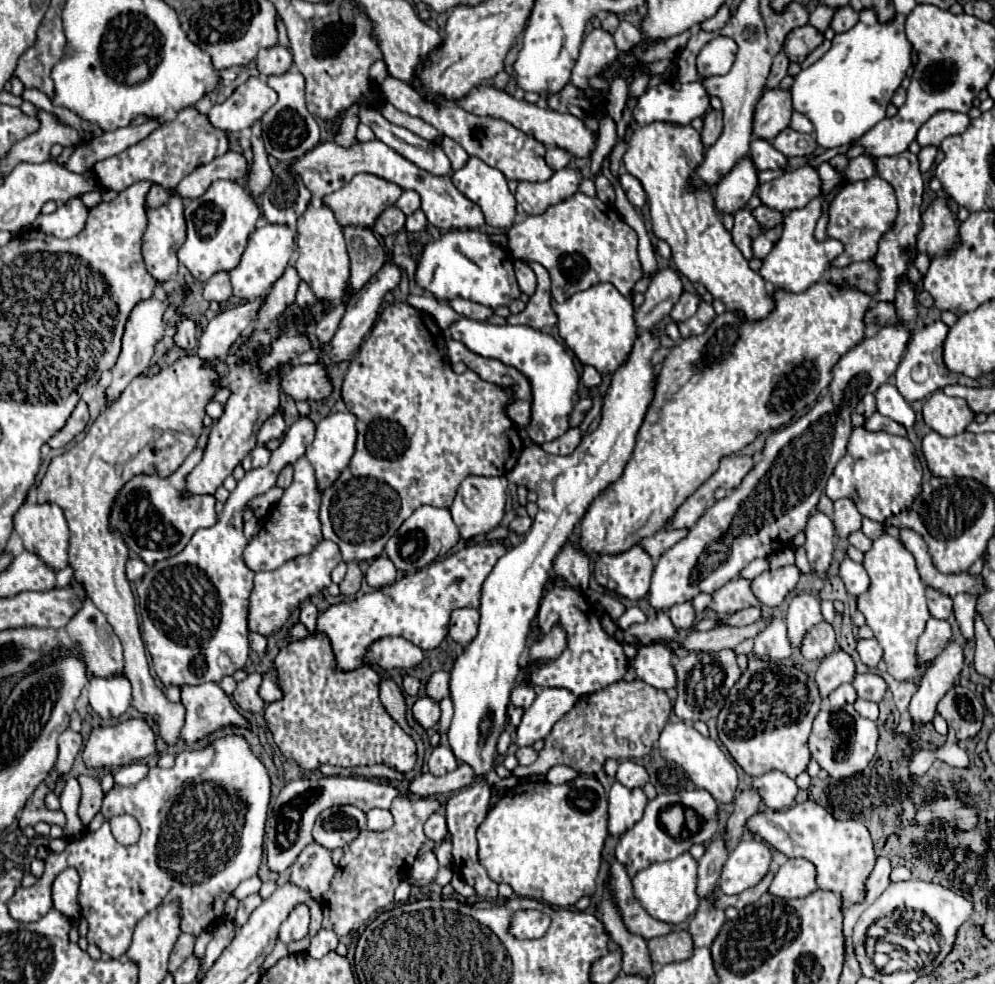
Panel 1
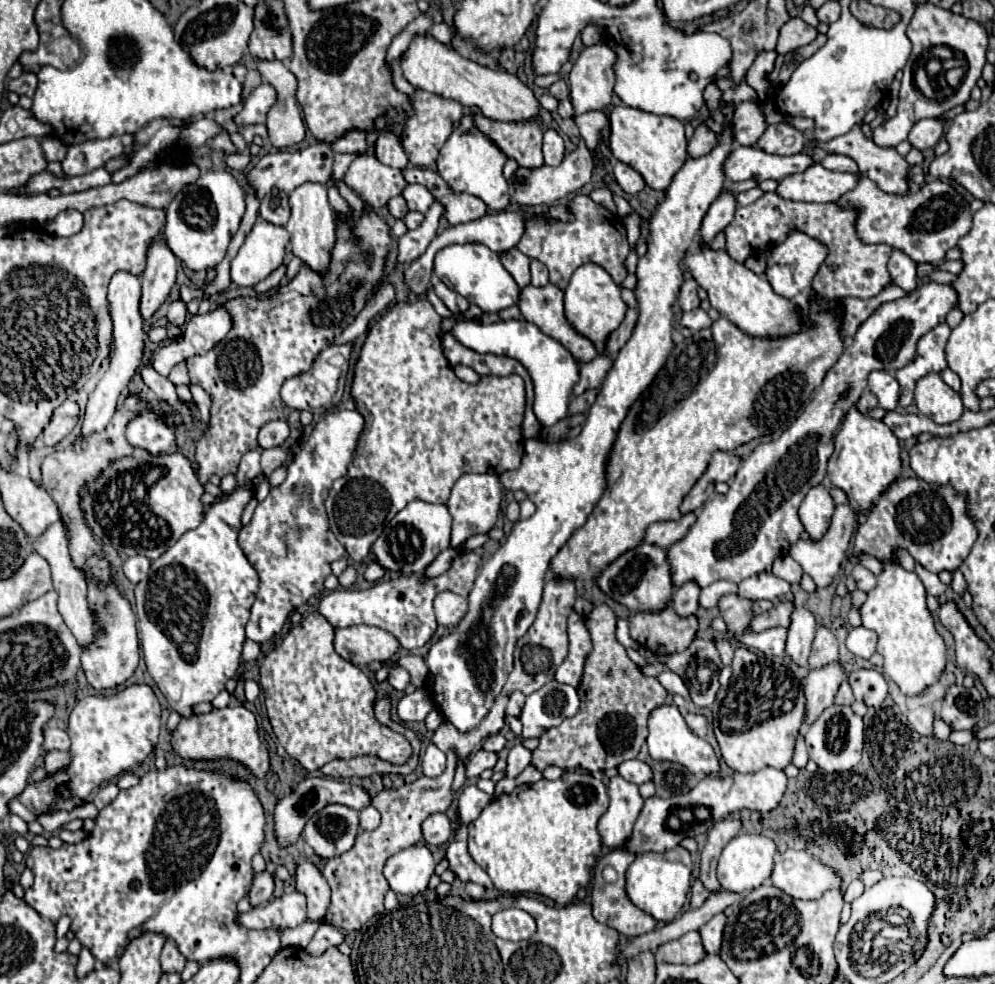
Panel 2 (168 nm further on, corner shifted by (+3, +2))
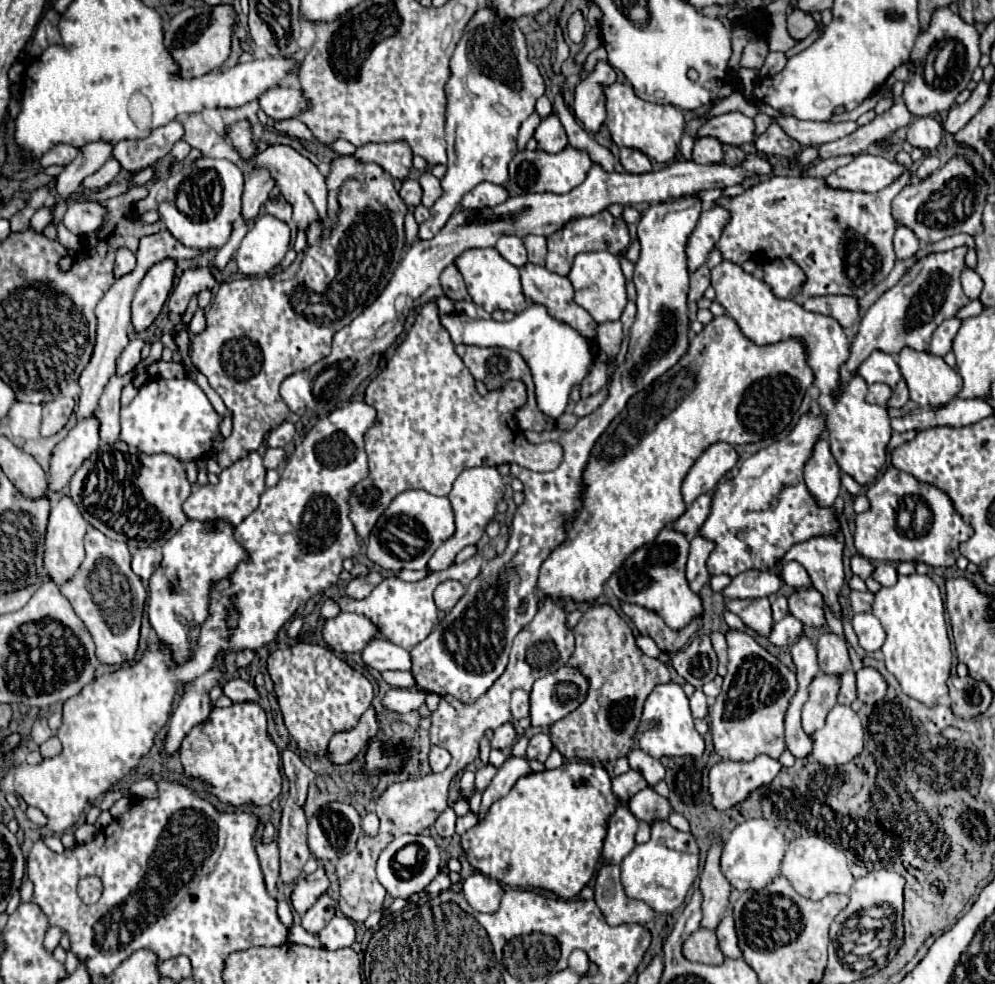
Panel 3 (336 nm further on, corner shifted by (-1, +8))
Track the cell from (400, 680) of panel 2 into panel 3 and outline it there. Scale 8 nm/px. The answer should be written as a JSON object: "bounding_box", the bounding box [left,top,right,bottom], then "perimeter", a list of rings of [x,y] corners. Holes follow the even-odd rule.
{"bounding_box":[361,638,411,672],"perimeter":[[[371,638],[367,642],[367,646],[361,650],[361,658],[369,668],[375,668],[379,672],[411,668],[409,652],[401,646],[395,646],[393,642],[383,640],[383,638]]]}

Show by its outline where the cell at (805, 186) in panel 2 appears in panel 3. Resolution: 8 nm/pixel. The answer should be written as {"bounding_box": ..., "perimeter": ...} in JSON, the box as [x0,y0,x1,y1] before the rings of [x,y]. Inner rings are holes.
{"bounding_box":[825,154,907,192],"perimeter":[[[857,154],[847,166],[831,172],[825,180],[829,186],[841,190],[859,190],[859,192],[879,192],[891,182],[895,182],[907,168],[899,162],[891,162],[883,156]]]}

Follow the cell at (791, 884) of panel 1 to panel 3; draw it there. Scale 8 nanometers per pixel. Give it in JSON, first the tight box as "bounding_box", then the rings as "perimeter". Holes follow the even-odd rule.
{"bounding_box":[781,836,855,900],"perimeter":[[[807,836],[791,840],[785,852],[785,858],[781,862],[781,874],[789,880],[789,884],[805,898],[809,900],[821,900],[827,894],[849,894],[855,878],[849,872],[847,858],[841,850],[831,846],[827,840],[819,836]]]}

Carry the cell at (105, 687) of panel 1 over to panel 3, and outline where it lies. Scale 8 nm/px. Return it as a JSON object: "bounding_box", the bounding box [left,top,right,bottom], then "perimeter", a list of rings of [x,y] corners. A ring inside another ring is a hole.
{"bounding_box":[59,528,147,664],"perimeter":[[[91,528],[85,534],[85,554],[87,556],[75,576],[61,584],[59,590],[91,632],[97,646],[97,658],[105,664],[129,662],[137,652],[147,590],[143,588],[141,578],[131,570],[131,554],[125,542],[111,540],[97,528]]]}

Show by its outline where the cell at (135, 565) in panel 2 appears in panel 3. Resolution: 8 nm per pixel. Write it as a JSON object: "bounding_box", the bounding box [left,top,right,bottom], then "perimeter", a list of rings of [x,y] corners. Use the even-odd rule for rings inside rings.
{"bounding_box":[133,548,161,580],"perimeter":[[[141,548],[135,556],[133,556],[133,572],[139,574],[143,580],[149,580],[149,576],[153,574],[153,570],[159,566],[161,562],[161,552],[155,548]]]}

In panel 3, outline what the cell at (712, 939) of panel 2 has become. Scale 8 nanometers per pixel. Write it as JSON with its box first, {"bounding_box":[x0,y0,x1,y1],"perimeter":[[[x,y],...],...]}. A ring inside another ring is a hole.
{"bounding_box":[715,912,743,958],"perimeter":[[[729,912],[721,920],[721,924],[717,926],[715,932],[717,932],[719,946],[727,958],[743,958],[743,952],[741,952],[739,940],[737,940],[737,932],[735,932],[735,924],[733,924],[733,916]]]}

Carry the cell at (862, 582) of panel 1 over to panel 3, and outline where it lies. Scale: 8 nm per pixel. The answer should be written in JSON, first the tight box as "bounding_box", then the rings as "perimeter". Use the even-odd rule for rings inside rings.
{"bounding_box":[875,562,897,586],"perimeter":[[[879,562],[875,564],[875,580],[879,580],[883,586],[895,586],[897,584],[897,568],[889,562]]]}

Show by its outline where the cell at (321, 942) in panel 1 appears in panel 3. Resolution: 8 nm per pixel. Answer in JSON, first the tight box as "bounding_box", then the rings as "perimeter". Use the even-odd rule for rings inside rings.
{"bounding_box":[319,916,355,950],"perimeter":[[[335,916],[321,932],[319,940],[327,950],[339,950],[355,942],[355,926],[345,916]]]}

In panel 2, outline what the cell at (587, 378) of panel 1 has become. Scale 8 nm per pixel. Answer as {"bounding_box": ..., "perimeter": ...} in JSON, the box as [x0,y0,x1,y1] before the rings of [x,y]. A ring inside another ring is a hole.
{"bounding_box":[519,284,597,364],"perimeter":[[[547,284],[543,288],[535,288],[535,286],[527,286],[521,290],[521,296],[519,296],[519,308],[521,308],[521,314],[525,316],[527,322],[533,322],[543,334],[559,340],[567,350],[571,350],[571,354],[579,360],[579,364],[585,364],[585,362],[591,362],[597,352],[595,352],[595,346],[585,340],[583,336],[579,336],[565,320],[565,314],[563,314],[563,292],[559,288],[555,288],[553,284]]]}

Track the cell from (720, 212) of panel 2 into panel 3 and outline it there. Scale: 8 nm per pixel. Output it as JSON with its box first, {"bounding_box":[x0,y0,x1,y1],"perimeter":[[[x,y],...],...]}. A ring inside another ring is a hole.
{"bounding_box":[685,206,727,272],"perimeter":[[[713,206],[701,212],[697,226],[689,234],[687,246],[685,246],[685,256],[687,256],[687,268],[689,272],[695,272],[699,266],[705,264],[709,252],[713,250],[715,242],[719,240],[723,226],[727,224],[727,210]]]}

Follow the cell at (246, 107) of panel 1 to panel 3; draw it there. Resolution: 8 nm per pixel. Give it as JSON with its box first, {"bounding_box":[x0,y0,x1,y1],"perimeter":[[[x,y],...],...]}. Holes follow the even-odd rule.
{"bounding_box":[259,86,311,120],"perimeter":[[[277,86],[259,98],[259,106],[273,120],[287,120],[309,110],[311,102],[305,98],[301,88]]]}

